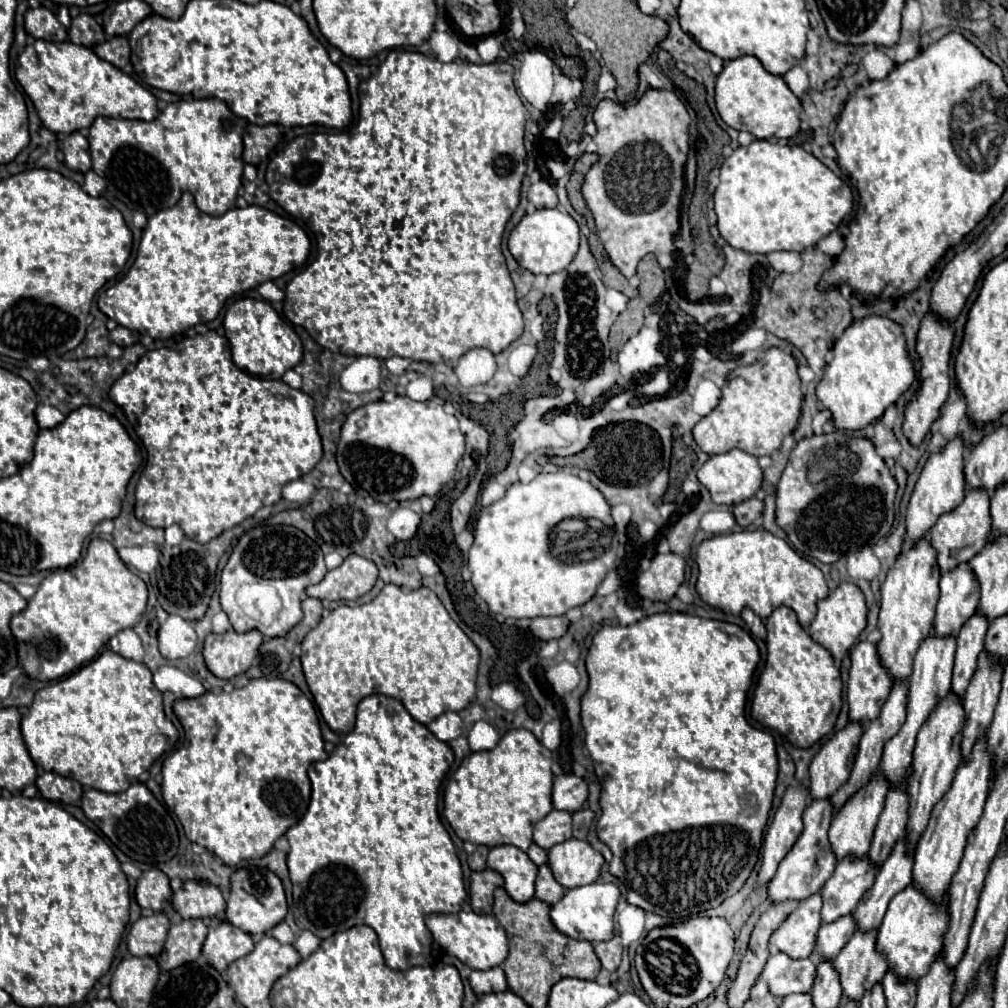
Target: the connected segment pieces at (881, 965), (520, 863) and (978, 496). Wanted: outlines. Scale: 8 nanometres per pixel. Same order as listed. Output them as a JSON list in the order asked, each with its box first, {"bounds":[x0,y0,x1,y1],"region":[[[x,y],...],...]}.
[{"bounds":[833,929,887,1001],"region":[[[877,929],[855,931],[841,953],[833,959],[845,997],[859,1001],[863,991],[881,981],[887,971],[885,953],[877,951]]]},{"bounds":[487,845,537,903],"region":[[[499,845],[489,851],[487,867],[501,873],[505,879],[505,891],[517,903],[527,903],[535,893],[537,865],[513,845]]]},{"bounds":[929,489,991,571],"region":[[[967,489],[965,499],[949,513],[943,513],[931,527],[929,541],[937,549],[937,563],[941,571],[953,569],[961,561],[969,561],[981,547],[985,547],[991,533],[991,511],[989,511],[989,491],[987,489]]]}]

